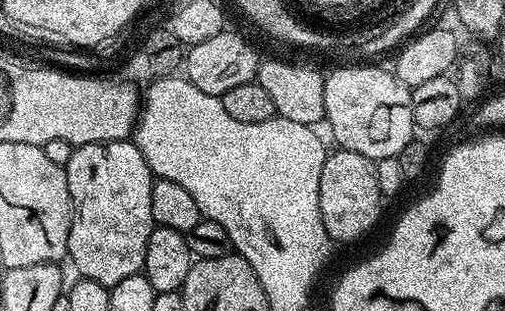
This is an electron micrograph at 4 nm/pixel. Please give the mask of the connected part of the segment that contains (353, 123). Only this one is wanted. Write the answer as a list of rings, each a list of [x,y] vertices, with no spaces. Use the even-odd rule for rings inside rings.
[[[350,63],[347,69],[334,69],[325,74],[324,107],[325,124],[330,124],[330,133],[334,136],[334,145],[340,149],[356,151],[370,161],[377,163],[385,157],[397,157],[408,142],[415,140],[416,126],[412,119],[412,102],[407,101],[406,93],[395,85],[386,74],[377,73],[370,63]]]

